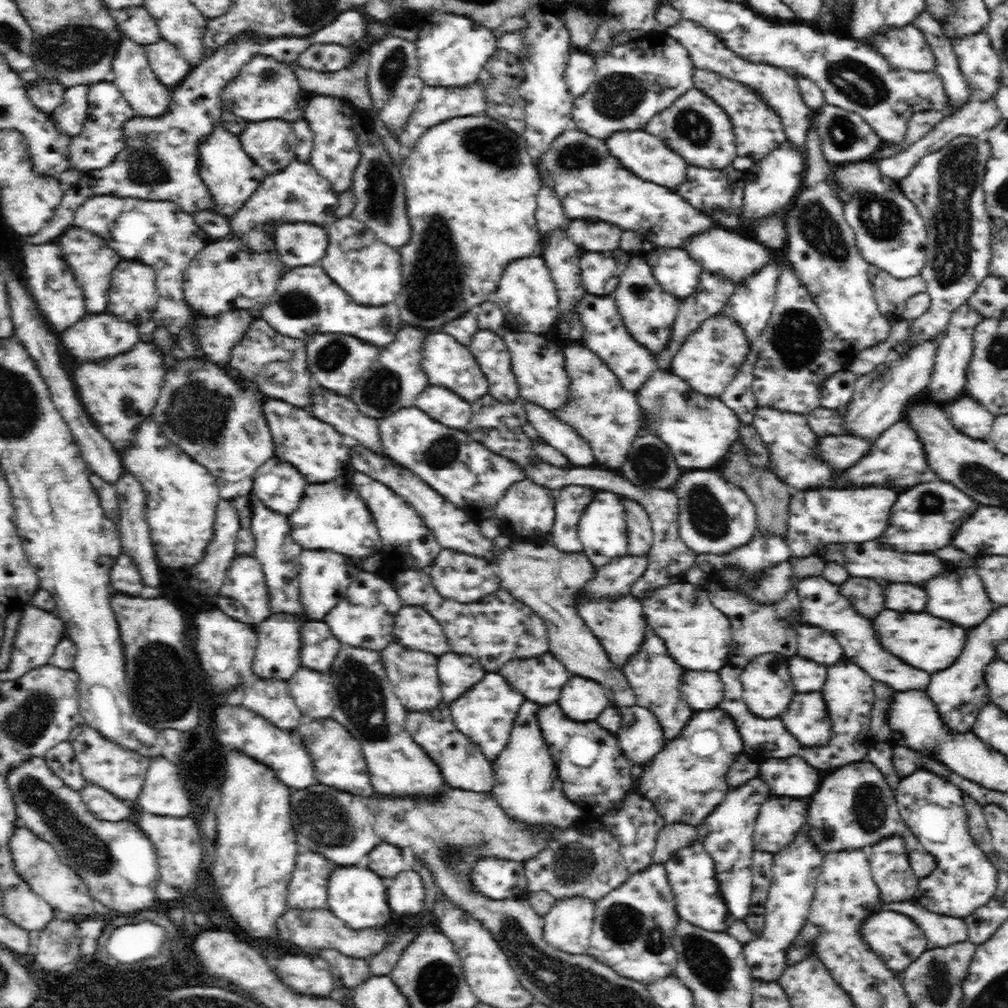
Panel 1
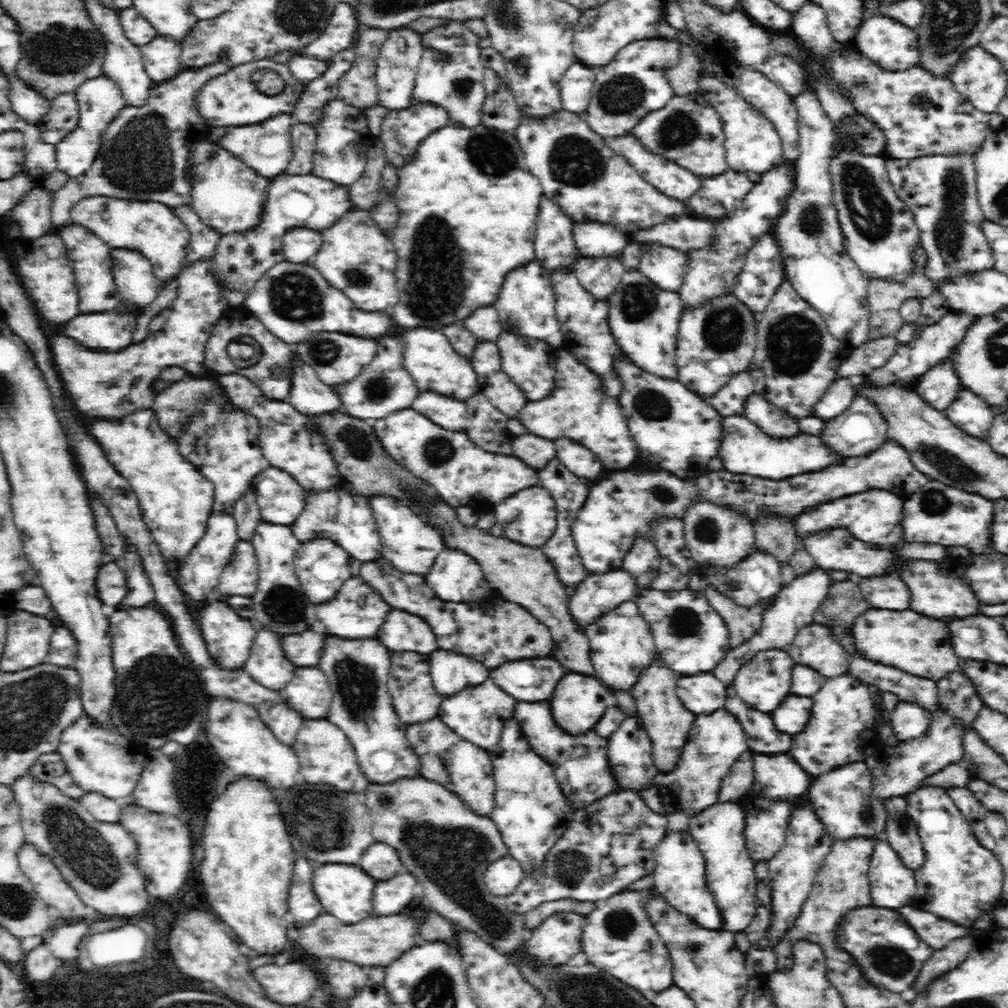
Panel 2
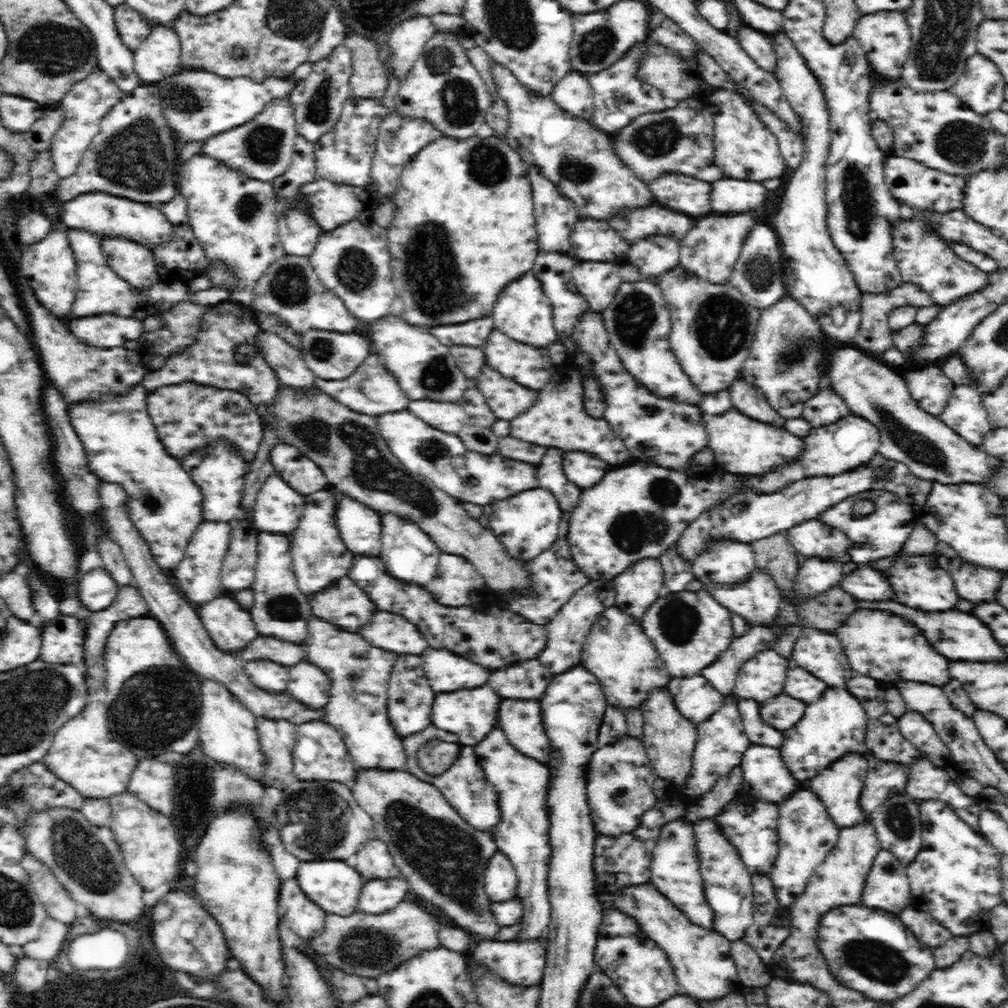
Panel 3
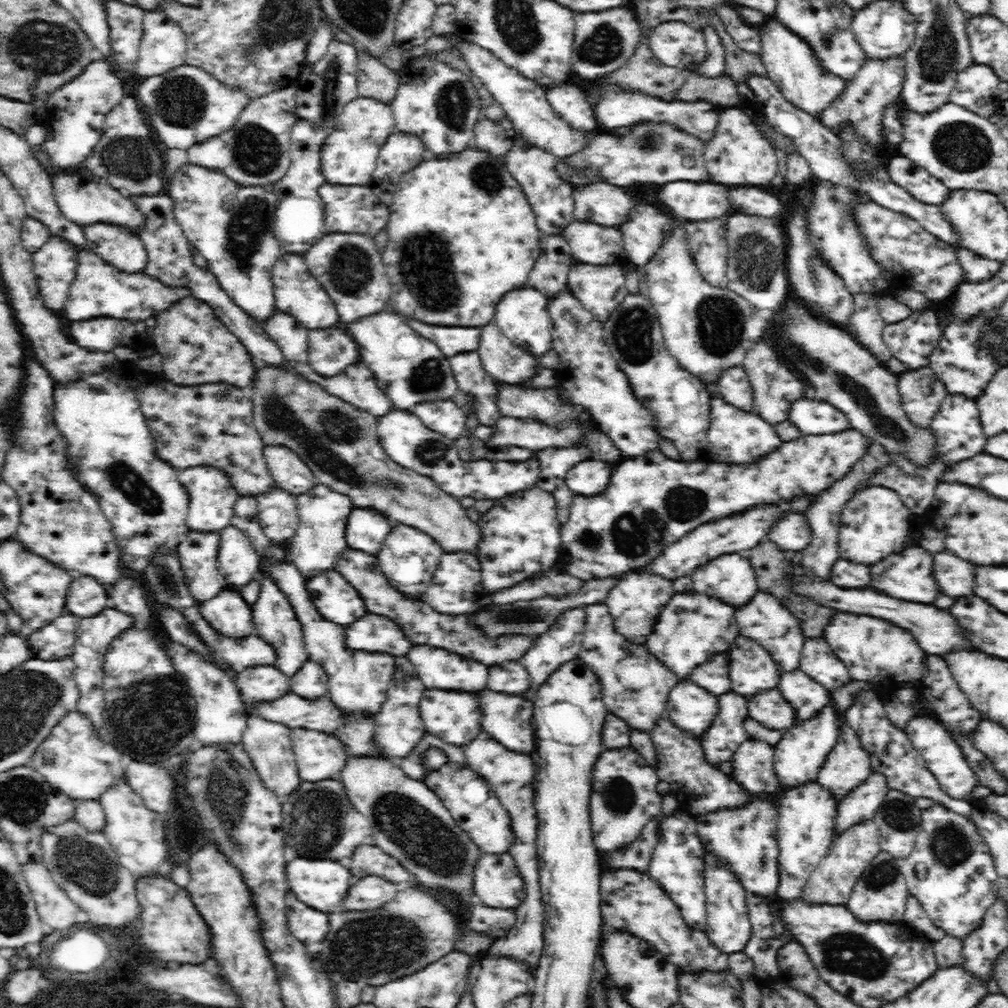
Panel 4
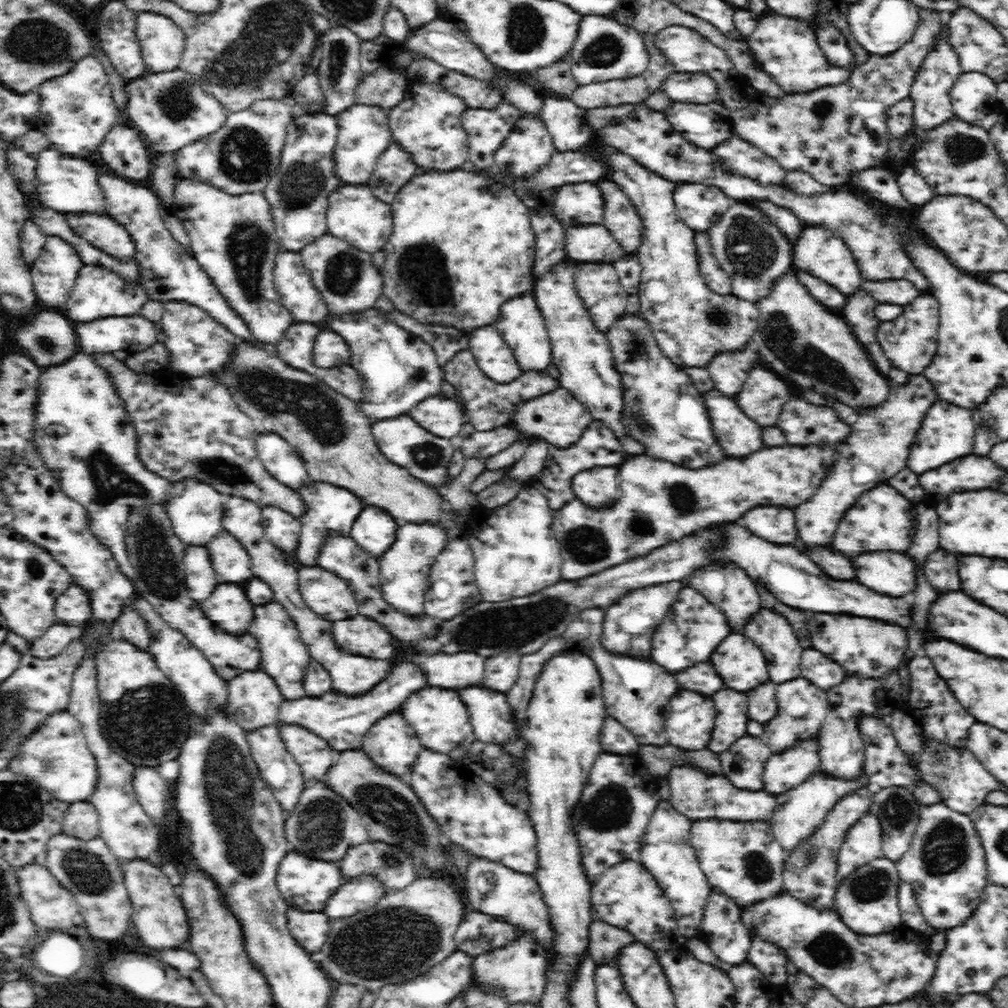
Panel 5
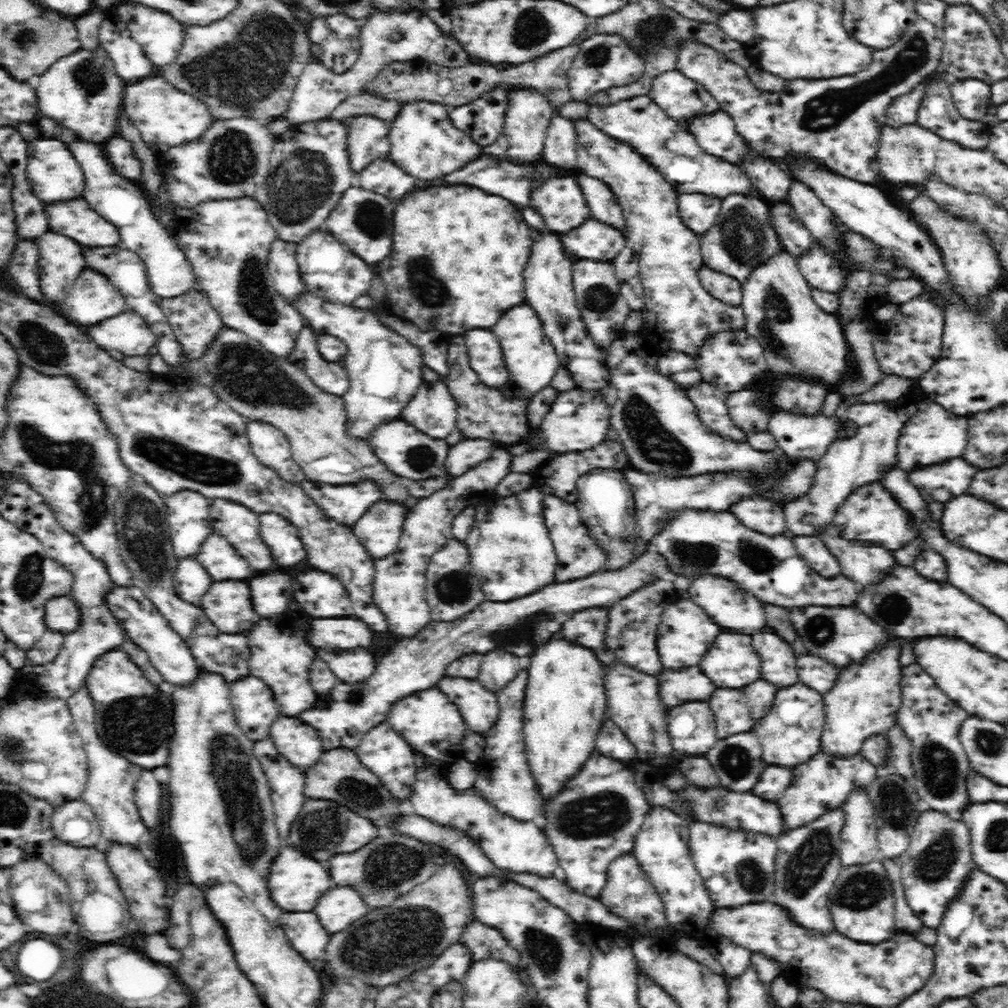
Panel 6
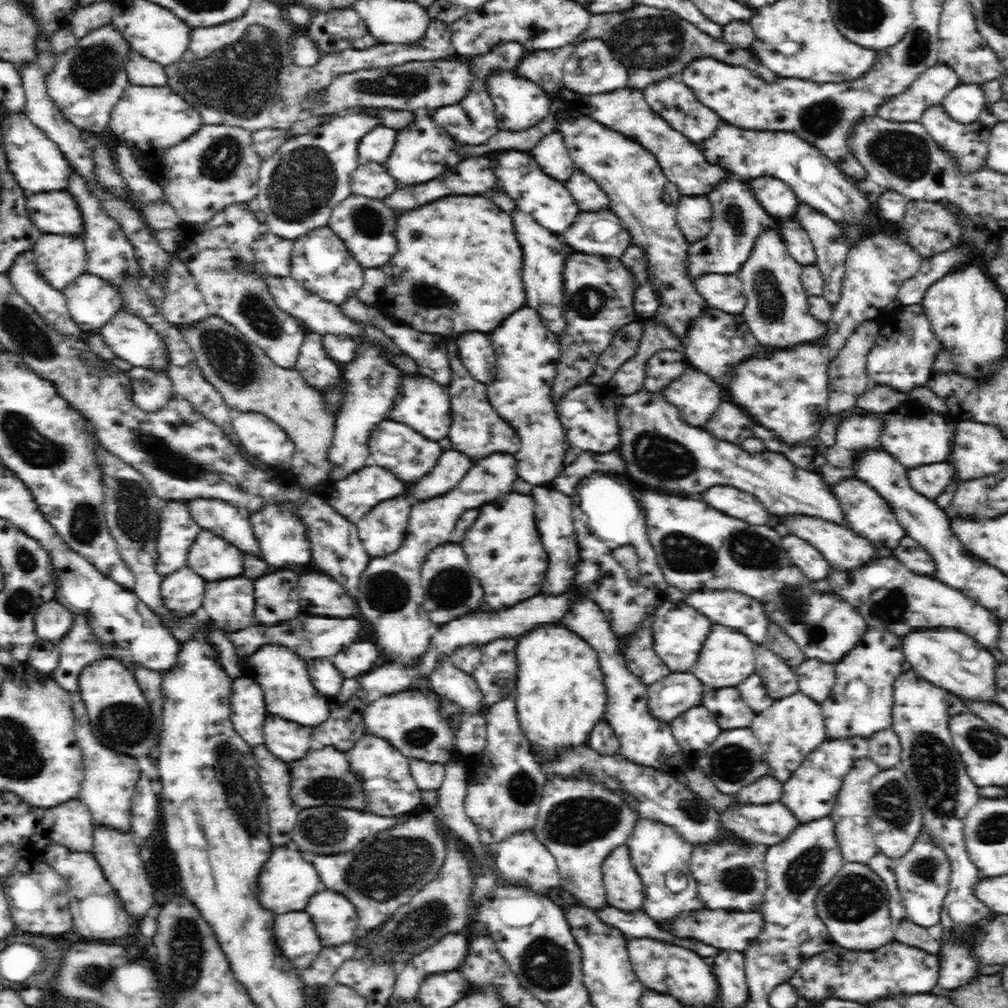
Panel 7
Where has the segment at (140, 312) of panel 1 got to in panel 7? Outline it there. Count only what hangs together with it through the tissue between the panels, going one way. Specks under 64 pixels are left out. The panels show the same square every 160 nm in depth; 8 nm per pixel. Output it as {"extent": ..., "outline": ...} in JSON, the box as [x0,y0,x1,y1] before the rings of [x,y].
{"extent":[24,190,84,235],"outline":[[[54,190],[30,194],[26,192],[24,209],[41,232],[80,235],[84,230],[77,201],[68,191]]]}

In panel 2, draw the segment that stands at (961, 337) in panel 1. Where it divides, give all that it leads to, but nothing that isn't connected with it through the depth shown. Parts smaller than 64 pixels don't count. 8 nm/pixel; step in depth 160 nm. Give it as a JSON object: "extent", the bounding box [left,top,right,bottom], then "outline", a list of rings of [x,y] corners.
{"extent":[912,343,964,411],"outline":[[[960,343],[951,350],[945,361],[928,370],[912,389],[922,400],[939,411],[944,411],[964,390],[964,386],[962,386],[960,377],[956,372],[959,346]]]}

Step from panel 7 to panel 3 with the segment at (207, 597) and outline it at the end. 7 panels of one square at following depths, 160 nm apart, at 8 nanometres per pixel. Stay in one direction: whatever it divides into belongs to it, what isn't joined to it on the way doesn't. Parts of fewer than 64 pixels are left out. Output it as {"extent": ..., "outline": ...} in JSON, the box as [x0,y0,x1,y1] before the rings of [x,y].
{"extent":[197,598,260,651],"outline":[[[214,598],[197,613],[219,650],[241,651],[260,635],[249,611],[232,598]]]}

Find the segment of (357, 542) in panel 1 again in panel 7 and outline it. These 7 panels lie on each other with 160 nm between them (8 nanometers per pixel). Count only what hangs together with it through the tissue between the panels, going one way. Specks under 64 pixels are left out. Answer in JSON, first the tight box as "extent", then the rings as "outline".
{"extent":[356,495,412,558],"outline":[[[405,495],[384,500],[356,522],[358,535],[371,558],[396,552],[404,541],[412,502]]]}

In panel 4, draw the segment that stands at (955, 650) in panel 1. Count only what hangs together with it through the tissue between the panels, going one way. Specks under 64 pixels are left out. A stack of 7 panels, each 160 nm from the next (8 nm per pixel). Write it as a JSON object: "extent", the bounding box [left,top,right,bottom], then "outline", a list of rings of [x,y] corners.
{"extent":[824,614,926,685],"outline":[[[838,614],[834,620],[830,620],[830,628],[826,628],[824,638],[834,654],[844,662],[854,680],[877,683],[881,679],[890,678],[898,685],[905,682],[917,683],[924,674],[926,654],[918,648],[914,636],[898,626],[892,626],[886,620],[876,620],[872,616]]]}

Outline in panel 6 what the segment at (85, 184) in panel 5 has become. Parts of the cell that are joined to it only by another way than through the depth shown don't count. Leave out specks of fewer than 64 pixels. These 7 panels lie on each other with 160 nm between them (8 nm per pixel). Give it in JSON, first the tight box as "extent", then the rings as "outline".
{"extent":[26,136,84,203],"outline":[[[44,136],[26,141],[26,183],[36,198],[44,203],[57,203],[58,200],[71,200],[82,197],[84,190],[84,175],[78,160],[65,144],[56,139],[46,139]]]}

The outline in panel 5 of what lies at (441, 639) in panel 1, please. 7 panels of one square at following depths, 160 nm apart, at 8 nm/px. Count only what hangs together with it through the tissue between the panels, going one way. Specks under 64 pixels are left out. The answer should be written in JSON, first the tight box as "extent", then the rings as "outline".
{"extent":[332,616,396,660],"outline":[[[364,616],[334,622],[332,634],[338,646],[350,652],[358,652],[360,656],[376,656],[374,659],[389,660],[396,652],[392,634],[386,632],[378,622]]]}

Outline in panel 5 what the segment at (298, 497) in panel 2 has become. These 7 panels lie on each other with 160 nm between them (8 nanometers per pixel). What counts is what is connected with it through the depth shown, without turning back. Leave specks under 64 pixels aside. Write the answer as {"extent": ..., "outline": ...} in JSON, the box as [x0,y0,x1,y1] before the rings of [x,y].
{"extent":[261,505,301,560],"outline":[[[268,505],[261,508],[262,524],[267,541],[272,541],[291,560],[298,544],[301,521],[280,507]]]}

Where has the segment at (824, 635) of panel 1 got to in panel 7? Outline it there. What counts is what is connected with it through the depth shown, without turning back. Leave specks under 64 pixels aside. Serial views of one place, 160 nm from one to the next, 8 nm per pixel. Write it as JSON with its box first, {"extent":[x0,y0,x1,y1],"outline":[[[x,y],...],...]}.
{"extent":[794,659,835,705],"outline":[[[806,659],[794,668],[799,691],[821,705],[835,685],[835,665],[818,659]]]}

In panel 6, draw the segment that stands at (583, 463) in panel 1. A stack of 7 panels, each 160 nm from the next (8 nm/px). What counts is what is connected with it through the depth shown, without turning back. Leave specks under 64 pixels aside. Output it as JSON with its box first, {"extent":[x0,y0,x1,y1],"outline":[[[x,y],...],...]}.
{"extent":[574,468,640,571],"outline":[[[596,468],[584,474],[576,482],[576,486],[578,486],[578,494],[574,504],[581,520],[590,520],[590,524],[594,524],[594,532],[598,532],[598,536],[602,536],[606,544],[610,544],[610,552],[614,552],[614,560],[610,560],[610,570],[606,571],[624,568],[640,557],[640,552],[630,552],[626,544],[618,544],[618,536],[626,536],[626,532],[630,532],[630,504],[634,504],[634,500],[630,500],[631,486],[626,482],[624,474],[616,470]]]}

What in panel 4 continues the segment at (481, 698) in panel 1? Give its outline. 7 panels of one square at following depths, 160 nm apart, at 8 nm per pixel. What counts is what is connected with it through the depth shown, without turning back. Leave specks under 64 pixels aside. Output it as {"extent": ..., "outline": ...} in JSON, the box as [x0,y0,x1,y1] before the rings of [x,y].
{"extent":[418,689,482,747],"outline":[[[426,689],[426,696],[421,698],[418,704],[418,713],[422,717],[422,723],[426,724],[424,728],[426,733],[434,732],[434,736],[442,736],[442,741],[446,741],[447,744],[462,744],[465,747],[482,730],[478,700],[476,700],[476,694],[470,694],[470,692]]]}

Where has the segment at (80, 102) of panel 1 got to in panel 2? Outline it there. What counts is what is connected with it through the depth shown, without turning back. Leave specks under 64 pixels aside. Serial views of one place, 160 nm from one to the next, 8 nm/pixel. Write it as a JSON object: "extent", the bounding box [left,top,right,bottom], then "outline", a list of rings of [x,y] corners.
{"extent":[36,91,80,144],"outline":[[[75,91],[59,94],[52,99],[50,110],[36,122],[46,143],[58,144],[78,128],[80,105]]]}

